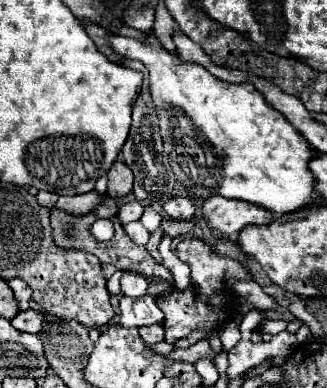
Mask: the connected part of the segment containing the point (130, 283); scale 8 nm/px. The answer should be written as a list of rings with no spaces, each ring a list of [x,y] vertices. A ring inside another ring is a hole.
[[[125,273],[121,277],[121,291],[127,297],[143,297],[143,295],[147,295],[147,287],[149,287],[149,283],[137,273]]]

